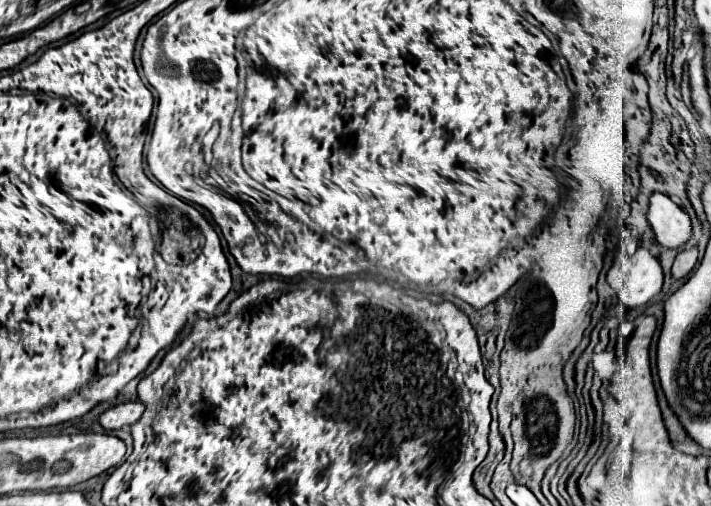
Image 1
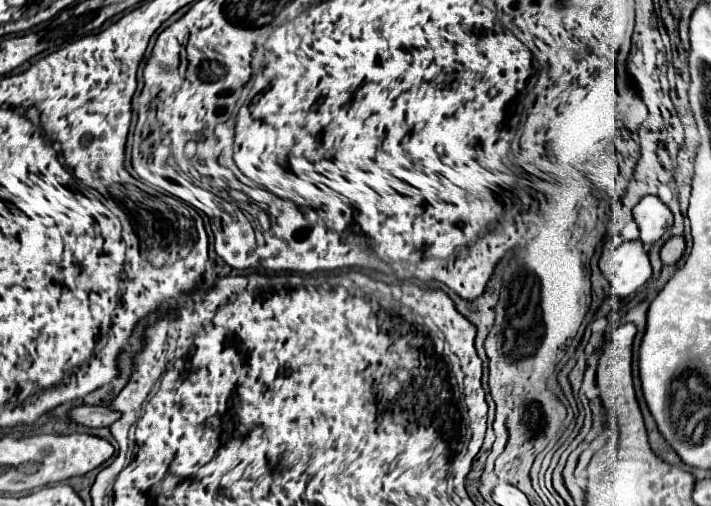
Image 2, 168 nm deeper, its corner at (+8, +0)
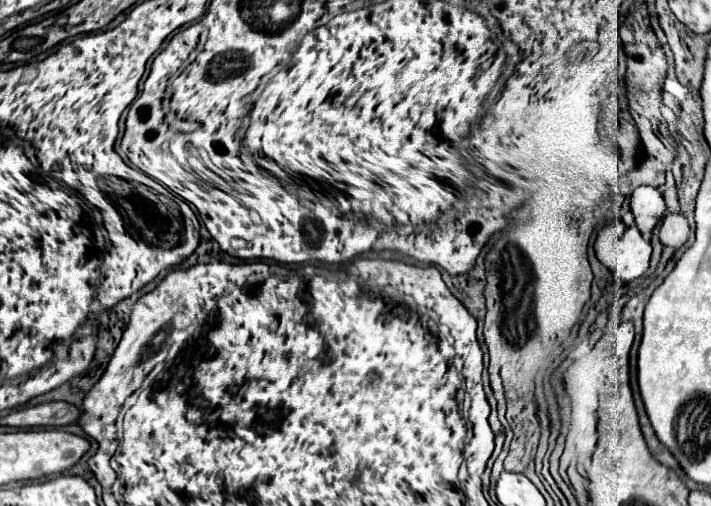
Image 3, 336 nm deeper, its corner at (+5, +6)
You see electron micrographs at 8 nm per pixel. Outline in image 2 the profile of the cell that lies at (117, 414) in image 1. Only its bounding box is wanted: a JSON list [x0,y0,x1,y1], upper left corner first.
[70,405,122,427]

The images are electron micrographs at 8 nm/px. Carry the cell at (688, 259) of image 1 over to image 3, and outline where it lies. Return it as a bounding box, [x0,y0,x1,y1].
[659,213,689,249]

